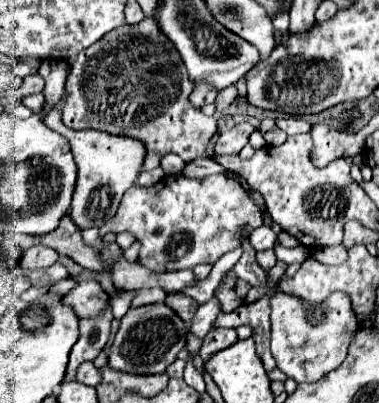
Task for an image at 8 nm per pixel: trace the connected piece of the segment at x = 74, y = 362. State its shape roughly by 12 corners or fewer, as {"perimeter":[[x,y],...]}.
{"perimeter":[[111,303],[101,317],[79,319],[79,339],[71,349],[65,381],[83,361],[93,361],[105,347],[111,327]]}

